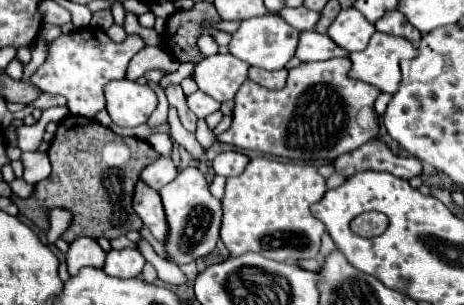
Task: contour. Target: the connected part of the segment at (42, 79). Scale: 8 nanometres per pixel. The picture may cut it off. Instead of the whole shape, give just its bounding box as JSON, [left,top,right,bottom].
[31,27,145,119]

